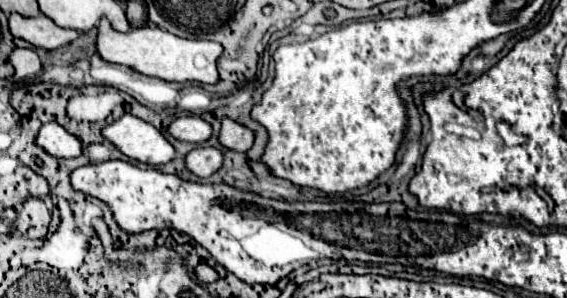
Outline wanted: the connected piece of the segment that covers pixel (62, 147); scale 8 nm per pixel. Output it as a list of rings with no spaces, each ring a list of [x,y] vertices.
[[[55,121],[41,127],[35,143],[53,157],[79,157],[83,151],[81,139]]]

